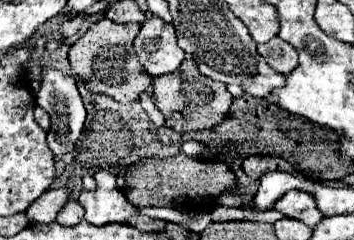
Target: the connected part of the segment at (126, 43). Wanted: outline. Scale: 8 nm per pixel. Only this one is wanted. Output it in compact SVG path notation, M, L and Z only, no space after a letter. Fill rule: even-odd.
M104 17L94 25L90 25L90 29L70 47L68 51L70 67L74 75L78 75L84 81L90 93L102 93L126 105L136 101L138 95L148 89L148 85L152 83L152 77L144 71L132 47L138 31L140 31L140 23L118 25Z

